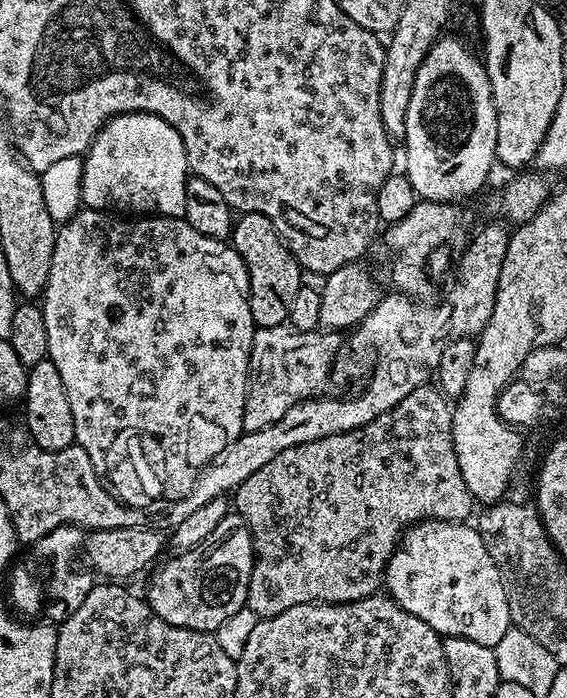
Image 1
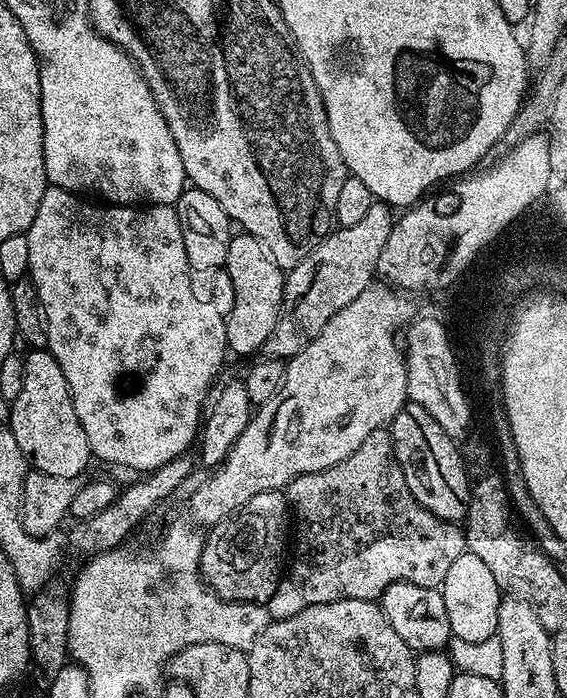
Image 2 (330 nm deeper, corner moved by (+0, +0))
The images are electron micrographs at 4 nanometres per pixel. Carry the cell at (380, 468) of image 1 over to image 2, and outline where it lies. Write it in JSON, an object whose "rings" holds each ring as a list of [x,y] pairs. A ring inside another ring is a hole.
{"rings":[[[387,431],[372,432],[350,458],[321,472],[307,472],[288,483],[286,499],[294,521],[296,549],[292,565],[287,565],[266,612],[272,620],[294,618],[302,610],[339,600],[374,600],[394,582],[410,582],[414,586],[440,588],[446,573],[466,551],[464,530],[459,523],[443,520],[426,510],[410,494],[402,466],[396,461],[392,437]]]}

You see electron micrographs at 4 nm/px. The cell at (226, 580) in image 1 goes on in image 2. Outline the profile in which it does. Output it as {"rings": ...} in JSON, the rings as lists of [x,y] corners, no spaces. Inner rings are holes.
{"rings":[[[277,490],[274,492],[267,492],[266,494],[257,494],[255,498],[250,498],[250,502],[246,502],[246,506],[242,506],[240,511],[235,512],[230,518],[226,518],[222,522],[211,525],[210,531],[204,536],[204,549],[200,555],[200,576],[204,583],[224,600],[239,600],[241,604],[255,604],[257,606],[267,605],[269,598],[274,594],[274,590],[278,586],[280,577],[282,575],[282,564],[280,568],[280,555],[284,552],[284,539],[289,539],[290,536],[290,509],[283,491]]]}

